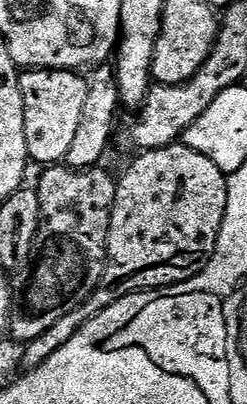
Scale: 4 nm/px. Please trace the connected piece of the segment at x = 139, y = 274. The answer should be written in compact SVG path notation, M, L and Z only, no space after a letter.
M181 144L144 150L137 155L138 159L117 179L116 200L110 217L110 231L106 245L106 271L102 282L96 287L75 310L68 312L44 336L36 336L36 340L25 343L22 354L23 367L35 370L52 352L64 348L78 334L78 329L88 320L92 320L104 308L116 304L129 294L139 294L142 290L160 290L164 286L175 286L201 272L209 262L220 236L220 228L224 224L226 205L228 204L228 178L208 156L196 152Z

